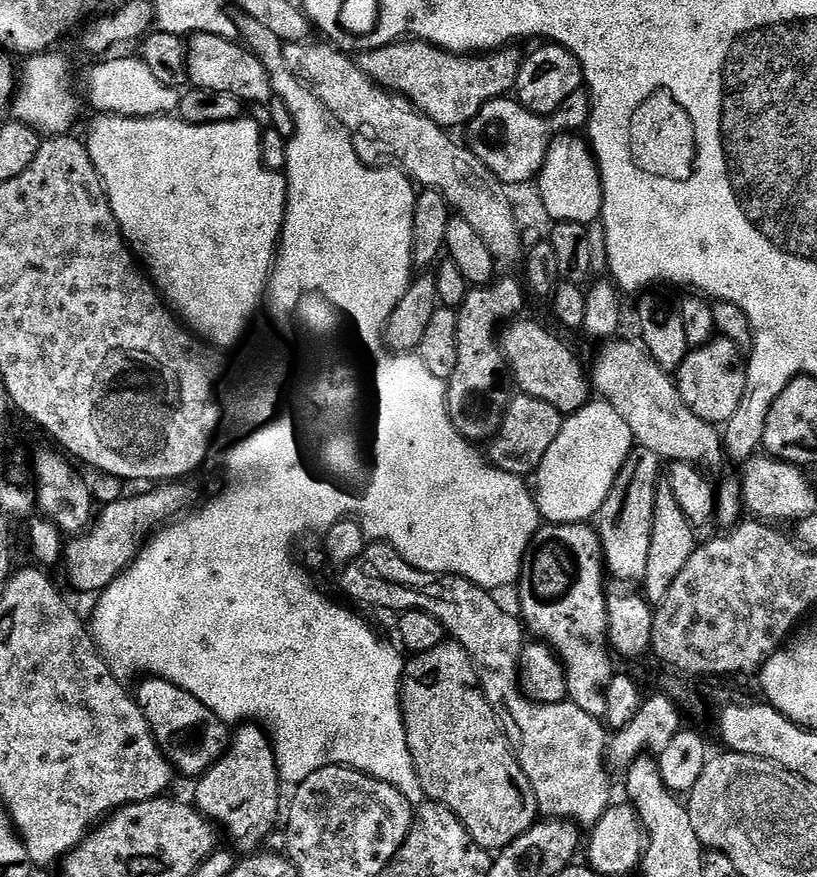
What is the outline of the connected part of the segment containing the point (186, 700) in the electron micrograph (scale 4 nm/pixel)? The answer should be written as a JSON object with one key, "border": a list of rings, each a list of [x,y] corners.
{"border":[[[144,678],[140,689],[134,692],[135,699],[144,709],[144,716],[152,728],[156,745],[164,751],[168,763],[177,773],[191,778],[199,778],[224,754],[230,743],[230,728],[194,694],[182,690],[169,680]]]}

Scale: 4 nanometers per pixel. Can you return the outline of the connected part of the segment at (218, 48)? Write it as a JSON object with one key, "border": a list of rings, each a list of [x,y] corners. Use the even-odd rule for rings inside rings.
{"border":[[[193,33],[186,40],[188,84],[193,89],[213,94],[227,94],[241,102],[273,103],[272,83],[266,66],[243,43],[216,34]]]}

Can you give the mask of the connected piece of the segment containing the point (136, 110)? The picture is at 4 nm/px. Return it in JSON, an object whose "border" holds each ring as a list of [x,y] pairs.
{"border":[[[120,56],[117,60],[104,58],[101,64],[92,68],[88,76],[88,96],[100,114],[115,114],[118,116],[159,116],[172,114],[179,109],[181,93],[175,88],[166,86],[166,82],[158,82],[144,64],[143,59],[132,56]]]}

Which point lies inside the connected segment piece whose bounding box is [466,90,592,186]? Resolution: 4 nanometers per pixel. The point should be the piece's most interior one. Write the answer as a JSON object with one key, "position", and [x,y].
{"position":[512,141]}

